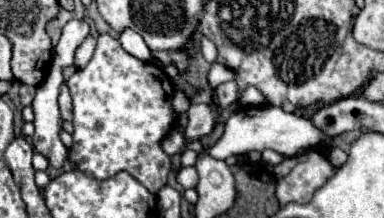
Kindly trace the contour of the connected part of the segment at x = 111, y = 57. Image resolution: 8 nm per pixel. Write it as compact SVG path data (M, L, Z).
M100 34L88 66L76 70L66 82L74 100L74 144L68 150L74 170L98 180L126 170L146 190L158 194L170 174L170 156L162 150L162 140L176 120L172 110L174 86L164 70L124 52L114 36Z

